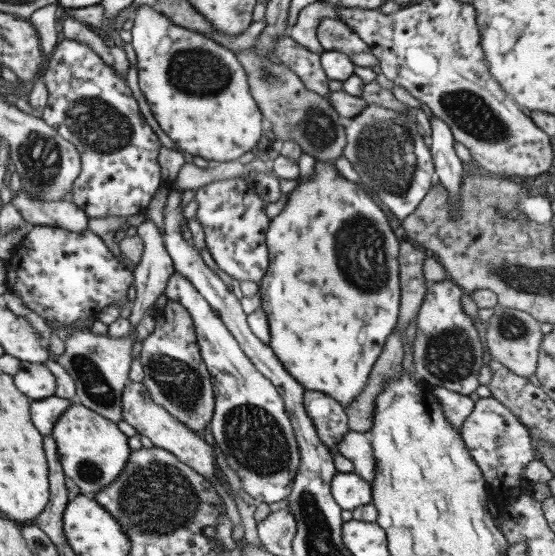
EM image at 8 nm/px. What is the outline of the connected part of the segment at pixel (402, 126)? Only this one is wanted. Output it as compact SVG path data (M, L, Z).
M366 104L363 111L351 120L345 122L344 130L346 135L346 144L342 149L342 156L349 160L353 169L359 176L359 185L365 185L379 197L379 201L397 217L402 220L407 217L419 202L430 190L434 180L434 165L430 156L430 149L423 144L420 127L417 126L414 117L405 112L395 112L385 109L382 106Z

